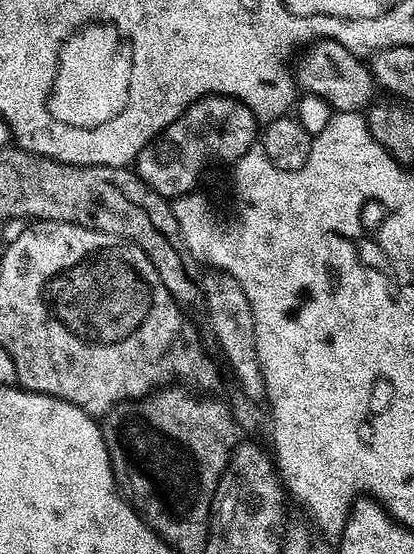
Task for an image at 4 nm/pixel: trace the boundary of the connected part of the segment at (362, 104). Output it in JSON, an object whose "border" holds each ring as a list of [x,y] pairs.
{"border":[[[317,39],[300,54],[300,61],[294,64],[295,83],[305,93],[322,98],[336,112],[360,112],[377,99],[378,89],[372,71],[357,53],[346,46],[333,40]]]}

